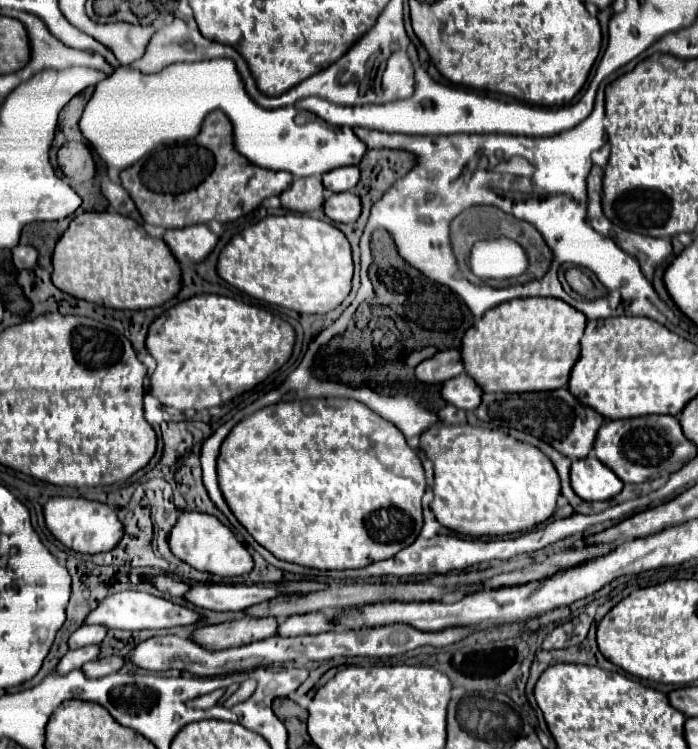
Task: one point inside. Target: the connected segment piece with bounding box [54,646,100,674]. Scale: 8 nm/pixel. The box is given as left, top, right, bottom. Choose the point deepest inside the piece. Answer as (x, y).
(74, 659)

